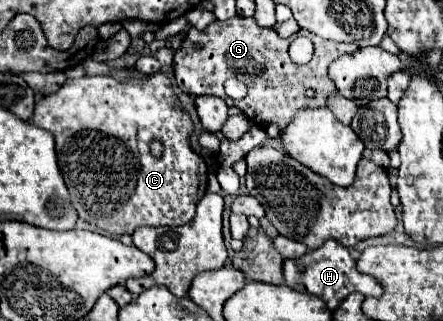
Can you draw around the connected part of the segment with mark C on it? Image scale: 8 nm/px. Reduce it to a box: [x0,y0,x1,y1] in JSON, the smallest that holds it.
[32,72,206,234]

